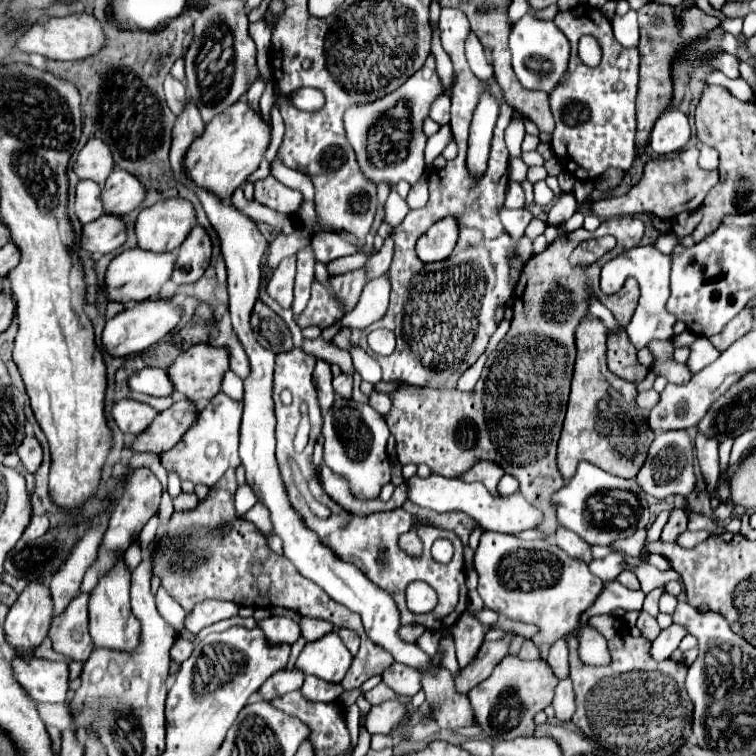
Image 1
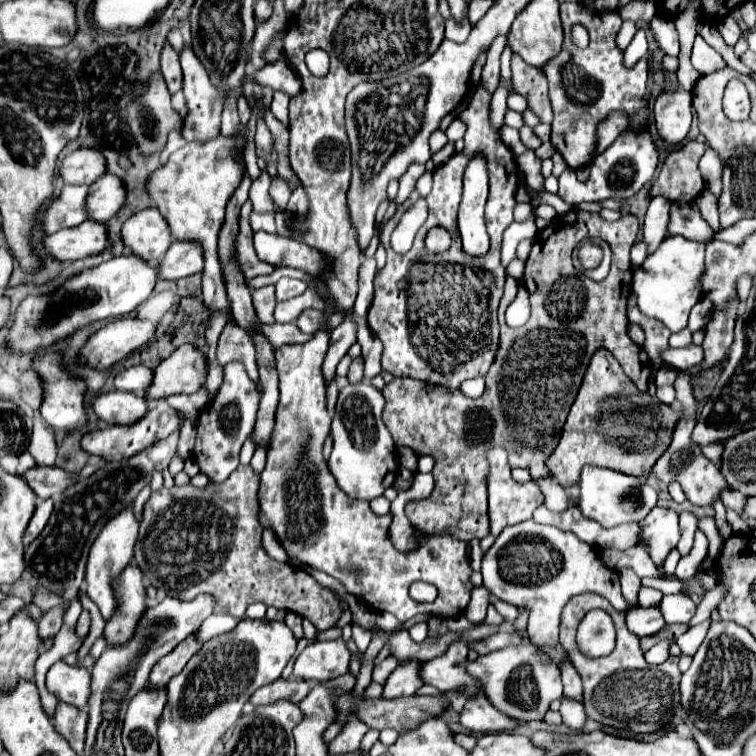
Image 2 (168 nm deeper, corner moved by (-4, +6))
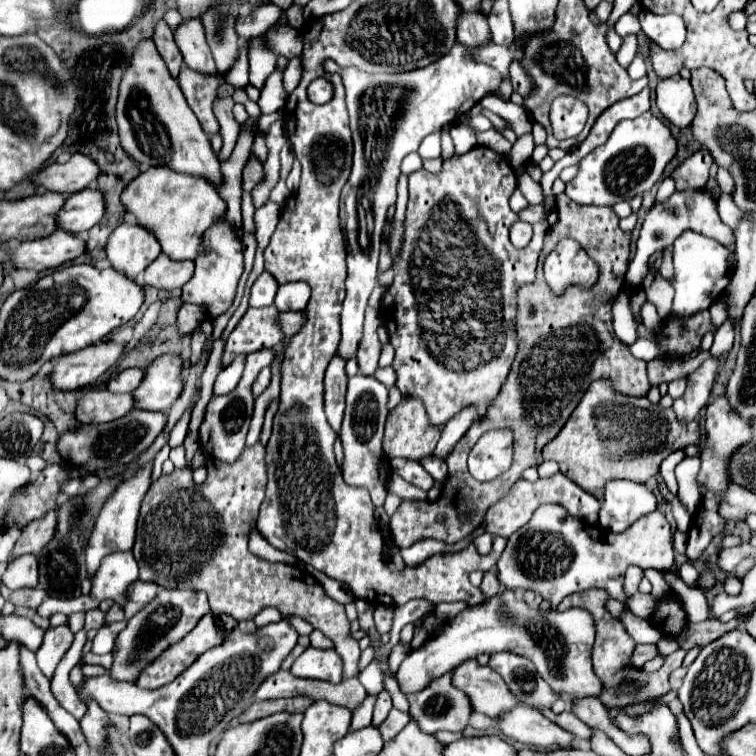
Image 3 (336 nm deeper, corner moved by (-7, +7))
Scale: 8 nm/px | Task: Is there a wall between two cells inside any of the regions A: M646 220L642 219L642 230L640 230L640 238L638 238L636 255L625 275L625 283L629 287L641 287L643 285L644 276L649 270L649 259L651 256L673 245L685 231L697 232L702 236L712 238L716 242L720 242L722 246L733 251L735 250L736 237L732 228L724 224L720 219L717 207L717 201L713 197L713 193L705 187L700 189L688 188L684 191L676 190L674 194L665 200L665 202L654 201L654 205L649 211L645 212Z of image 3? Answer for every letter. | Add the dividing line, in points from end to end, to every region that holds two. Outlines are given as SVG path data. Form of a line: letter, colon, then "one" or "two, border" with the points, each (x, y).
A: one

